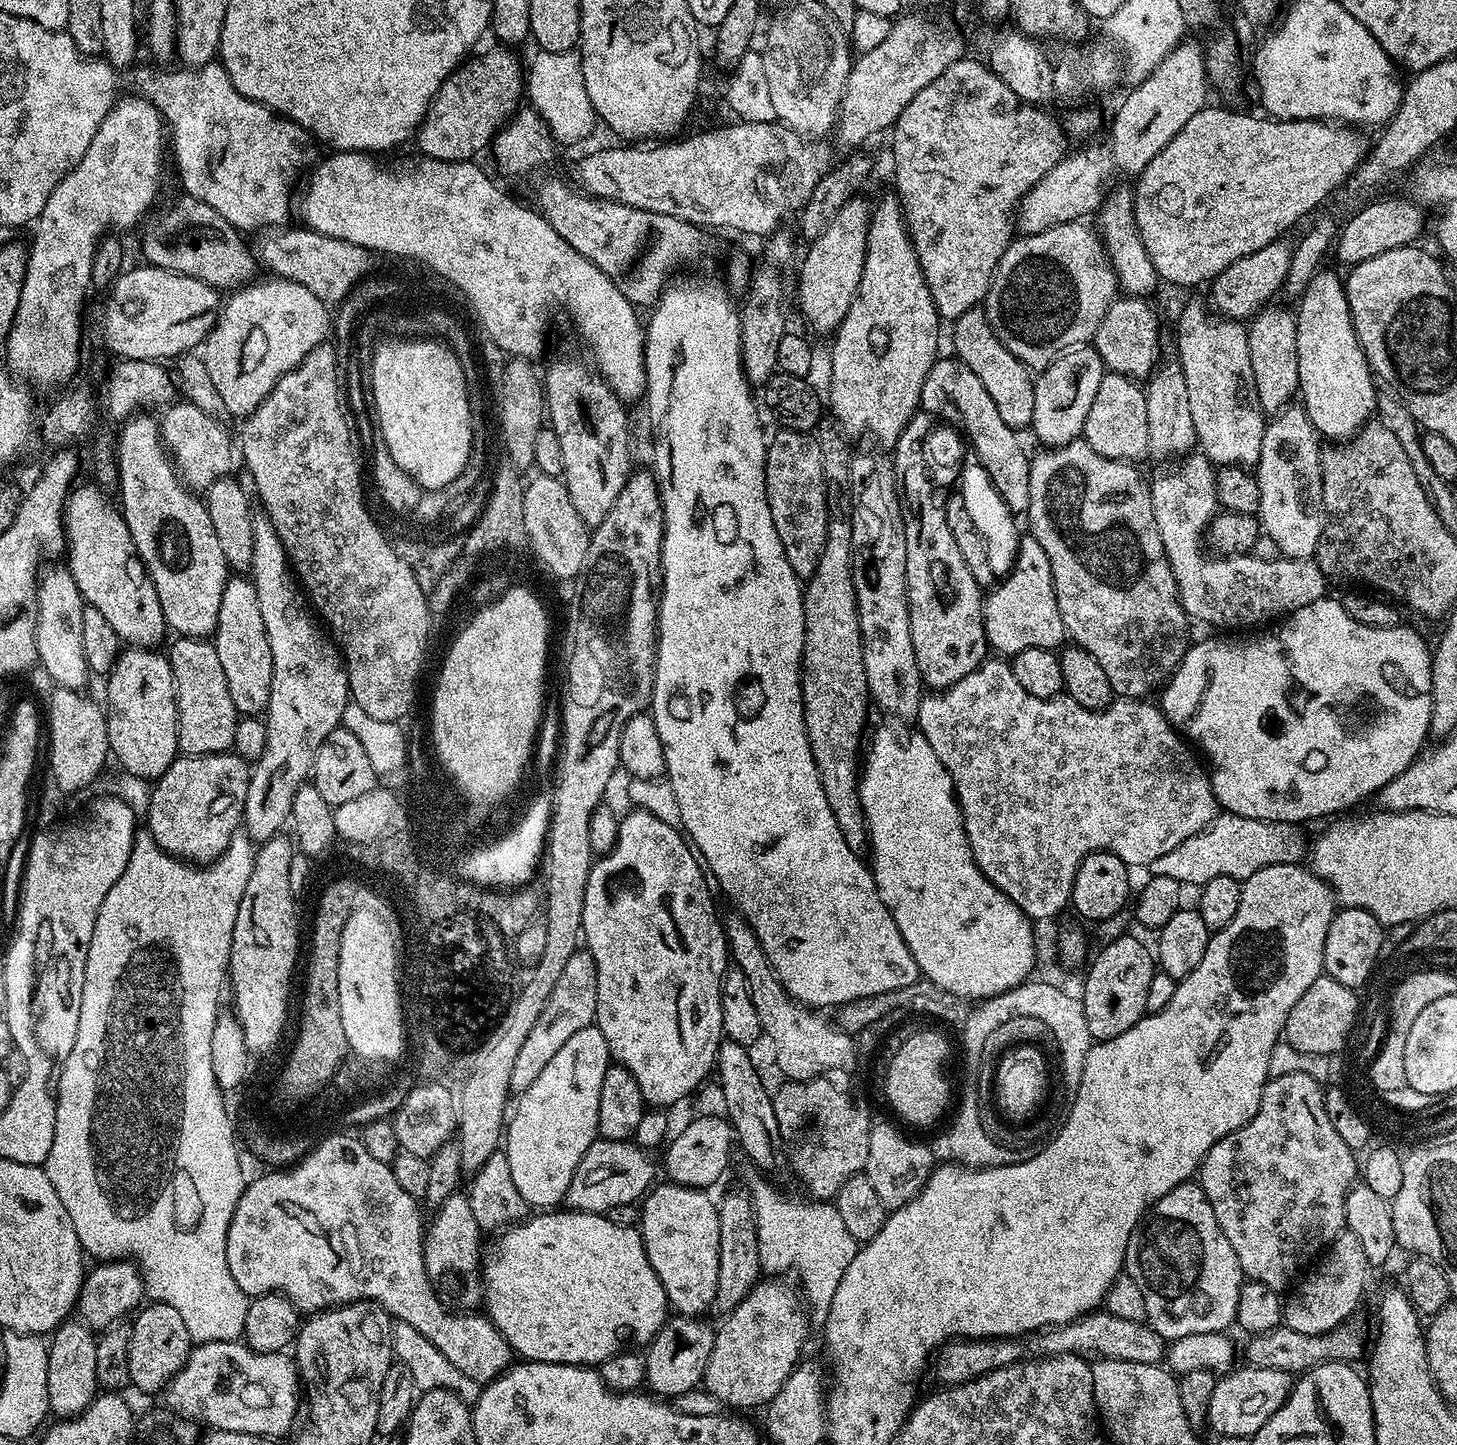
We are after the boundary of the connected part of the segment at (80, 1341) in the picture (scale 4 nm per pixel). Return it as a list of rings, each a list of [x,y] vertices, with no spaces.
[[[69,1318],[51,1333],[46,1366],[46,1394],[51,1415],[56,1418],[81,1416],[98,1395],[97,1337],[83,1322]]]

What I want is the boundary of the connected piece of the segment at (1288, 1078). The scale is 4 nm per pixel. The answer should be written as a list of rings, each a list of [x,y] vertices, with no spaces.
[[[1282,1074],[1282,1078],[1269,1079],[1262,1090],[1258,1114],[1246,1126],[1214,1142],[1198,1169],[1200,1188],[1214,1210],[1214,1218],[1218,1218],[1218,1226],[1222,1226],[1222,1234],[1238,1254],[1238,1266],[1248,1280],[1262,1282],[1262,1286],[1287,1289],[1346,1228],[1346,1198],[1358,1180],[1358,1156],[1334,1131],[1326,1115],[1324,1094],[1321,1081],[1310,1078],[1310,1074]]]

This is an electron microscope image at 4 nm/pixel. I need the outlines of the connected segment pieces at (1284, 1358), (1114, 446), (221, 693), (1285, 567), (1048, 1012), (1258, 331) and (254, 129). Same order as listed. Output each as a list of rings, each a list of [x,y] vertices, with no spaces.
[[[1356,1322],[1339,1324],[1334,1330],[1326,1334],[1298,1334],[1298,1330],[1278,1327],[1264,1333],[1263,1336],[1252,1336],[1249,1344],[1242,1348],[1249,1365],[1254,1368],[1269,1368],[1270,1370],[1286,1370],[1293,1374],[1303,1374],[1309,1368],[1316,1368],[1319,1364],[1333,1362],[1356,1362],[1360,1355],[1366,1352],[1364,1332]]]
[[[1108,372],[1098,385],[1098,394],[1094,394],[1094,402],[1090,406],[1090,414],[1086,414],[1086,426],[1082,439],[1102,458],[1123,460],[1125,462],[1140,462],[1143,456],[1149,455],[1148,427],[1146,426],[1146,398],[1144,388],[1129,376],[1117,372]]]
[[[180,636],[170,644],[166,655],[172,663],[176,687],[176,742],[179,751],[186,756],[229,751],[234,742],[238,713],[230,698],[230,686],[226,686],[226,674],[222,671],[215,643],[208,638]]]
[[[1196,450],[1191,454],[1183,457],[1181,466],[1177,472],[1160,472],[1153,480],[1150,480],[1150,491],[1152,494],[1152,505],[1154,506],[1154,522],[1158,526],[1158,534],[1162,538],[1162,546],[1166,550],[1166,558],[1170,562],[1170,570],[1174,574],[1174,582],[1178,590],[1178,598],[1180,605],[1184,608],[1185,614],[1193,621],[1201,620],[1204,624],[1213,624],[1216,628],[1228,628],[1224,630],[1252,630],[1257,626],[1268,626],[1273,622],[1279,621],[1281,618],[1288,616],[1294,610],[1302,610],[1302,606],[1310,606],[1310,602],[1318,602],[1325,599],[1326,581],[1322,570],[1316,565],[1315,559],[1311,560],[1290,560],[1287,558],[1279,558],[1266,560],[1262,557],[1256,557],[1253,554],[1245,554],[1243,556],[1222,556],[1217,555],[1213,558],[1211,555],[1200,556],[1200,544],[1202,548],[1202,537],[1205,535],[1206,529],[1212,523],[1212,519],[1218,514],[1218,505],[1216,503],[1216,468],[1211,460],[1204,455],[1203,452]]]
[[[1029,978],[1017,988],[1006,990],[988,1000],[979,1001],[971,1009],[962,1025],[962,1040],[985,1040],[994,1034],[992,1020],[1000,1016],[1011,1016],[1014,1022],[1018,1018],[1038,1018],[1045,1023],[1047,1035],[1056,1039],[1056,1048],[1060,1051],[1060,1064],[1064,1067],[1064,1080],[1069,1086],[1082,1082],[1082,1066],[1086,1066],[1086,1054],[1093,1046],[1090,1026],[1086,1026],[1084,1001],[1079,995],[1071,996],[1064,988],[1051,984],[1048,980]]]
[[[1261,307],[1247,325],[1250,370],[1254,370],[1254,390],[1258,390],[1260,409],[1266,414],[1283,412],[1293,403],[1294,397],[1300,391],[1296,318],[1291,311],[1272,307]]]
[[[211,62],[201,64],[195,70],[180,70],[184,72],[163,72],[160,68],[140,68],[132,76],[132,84],[135,95],[141,96],[143,100],[148,100],[160,112],[161,117],[170,125],[170,152],[176,155],[176,168],[180,171],[180,184],[184,187],[183,191],[189,196],[198,198],[206,202],[206,206],[214,206],[226,222],[230,222],[237,230],[244,228],[260,228],[259,230],[272,230],[277,226],[284,226],[289,223],[288,215],[294,212],[294,200],[288,197],[288,191],[292,188],[292,183],[300,176],[300,171],[304,168],[304,163],[308,160],[309,133],[305,132],[299,124],[287,119],[278,112],[273,112],[264,104],[259,104],[253,100],[248,100],[238,90],[234,90],[234,82],[230,82],[230,74],[226,74],[223,64]]]

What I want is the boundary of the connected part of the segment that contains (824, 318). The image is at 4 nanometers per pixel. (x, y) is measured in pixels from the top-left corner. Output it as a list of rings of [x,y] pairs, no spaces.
[[[858,199],[845,201],[821,236],[807,245],[808,253],[800,264],[800,312],[816,332],[835,333],[846,318],[860,285],[862,266],[866,262],[870,204]]]

